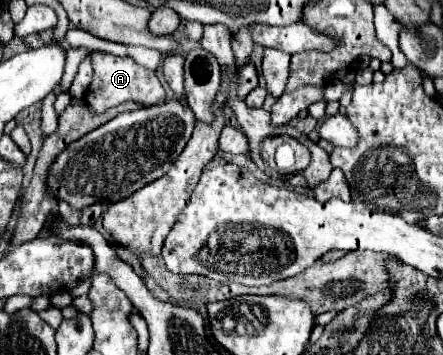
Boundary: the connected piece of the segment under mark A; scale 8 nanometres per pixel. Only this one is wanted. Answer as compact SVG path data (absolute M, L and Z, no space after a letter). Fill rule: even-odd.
M91 52L91 62L93 62L93 80L85 92L85 102L87 106L101 114L111 106L119 106L123 102L141 102L141 106L153 106L165 100L165 90L153 70L143 68L129 56L113 56L107 52Z

